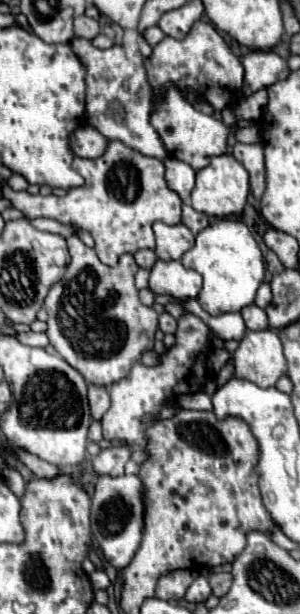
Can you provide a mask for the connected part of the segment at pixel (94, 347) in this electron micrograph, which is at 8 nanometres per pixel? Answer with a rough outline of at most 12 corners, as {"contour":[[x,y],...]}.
{"contour":[[78,235],[44,299],[46,335],[110,387],[154,349],[130,253],[108,267]]}

